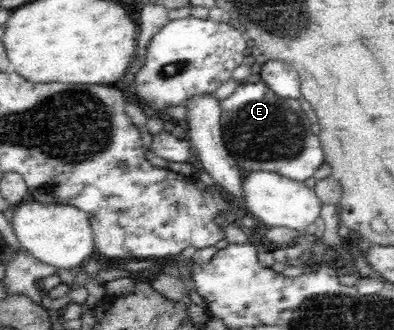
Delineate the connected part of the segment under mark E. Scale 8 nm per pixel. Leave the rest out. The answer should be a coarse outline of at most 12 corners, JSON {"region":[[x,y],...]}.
{"region":[[263,81],[220,101],[244,172],[304,182],[324,163],[299,99]]}

